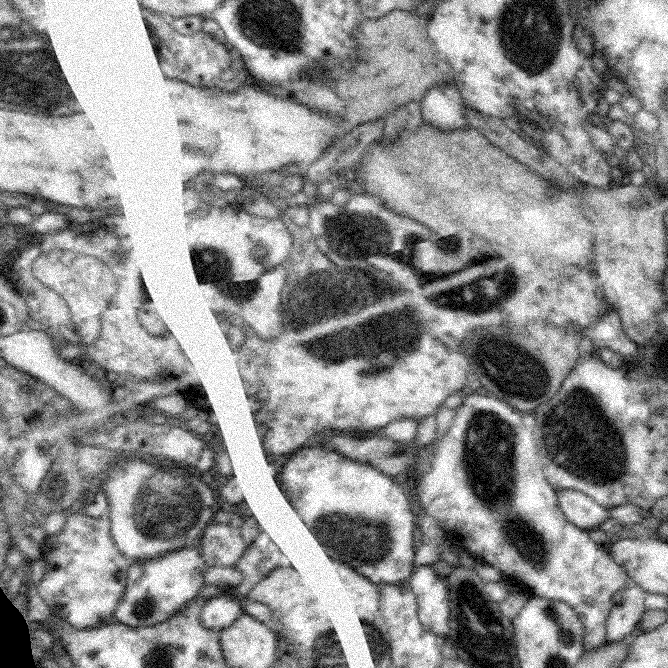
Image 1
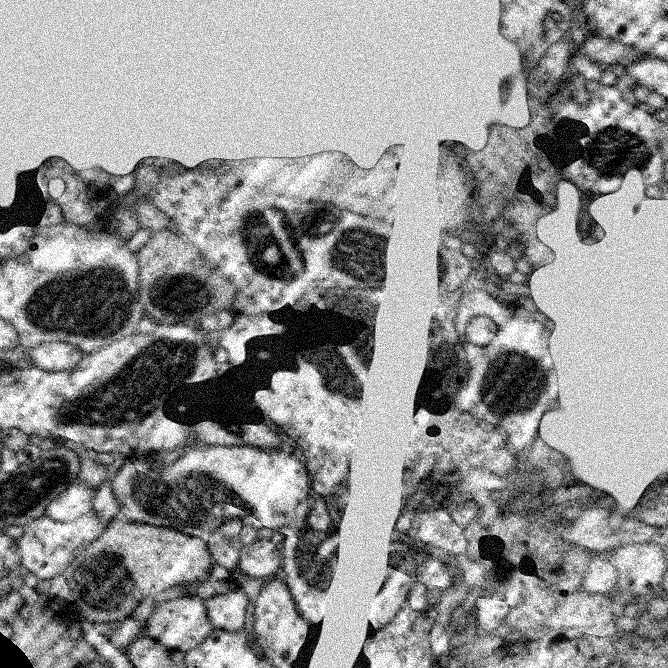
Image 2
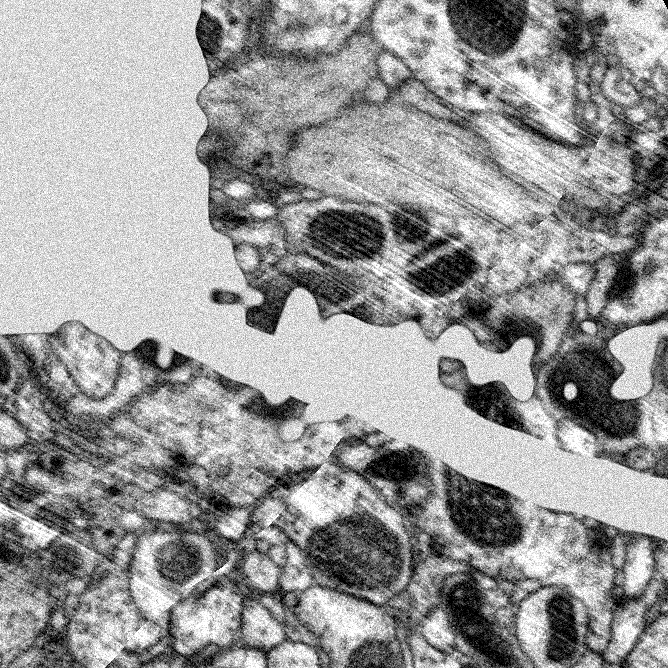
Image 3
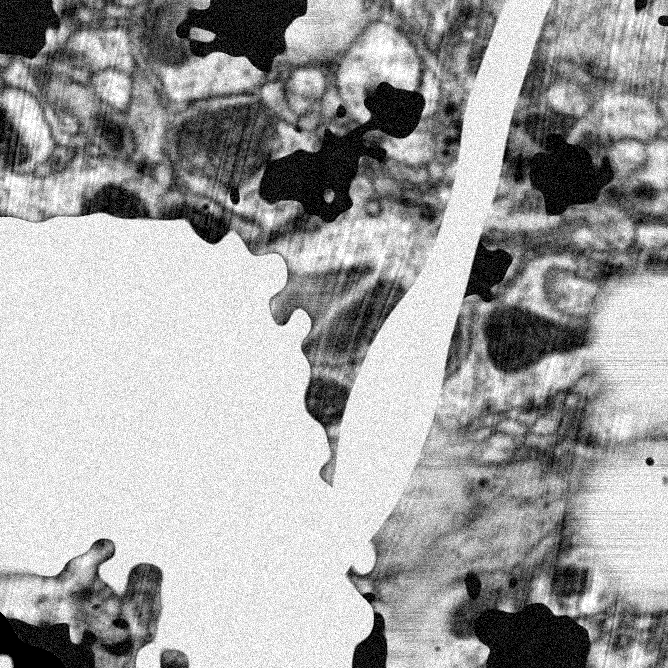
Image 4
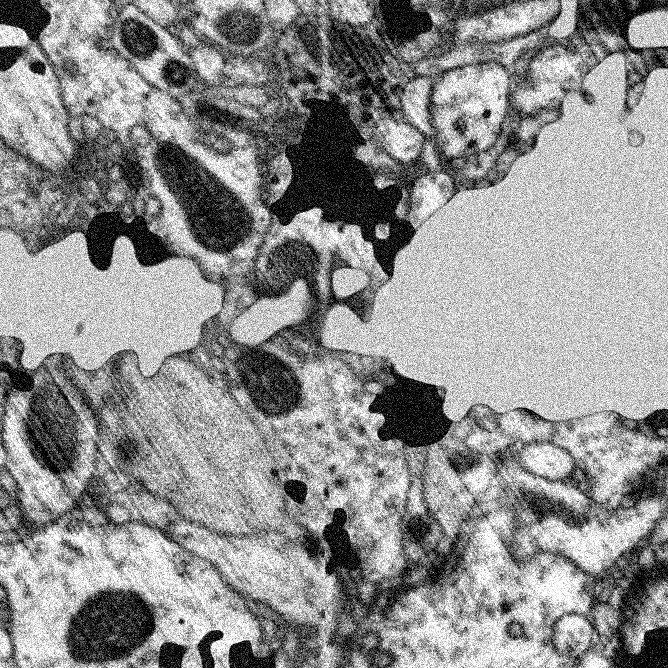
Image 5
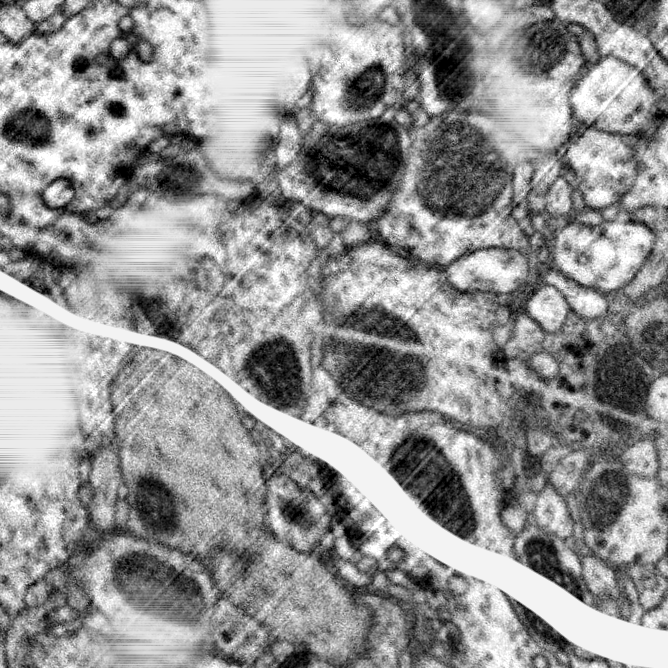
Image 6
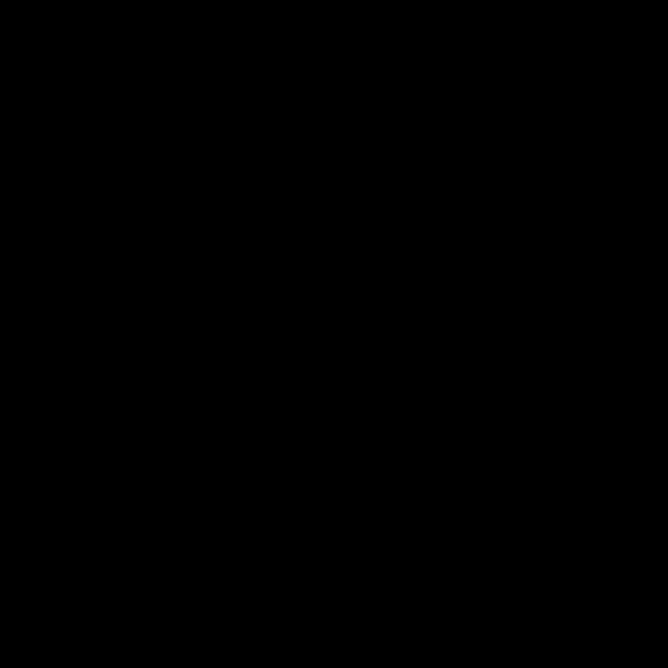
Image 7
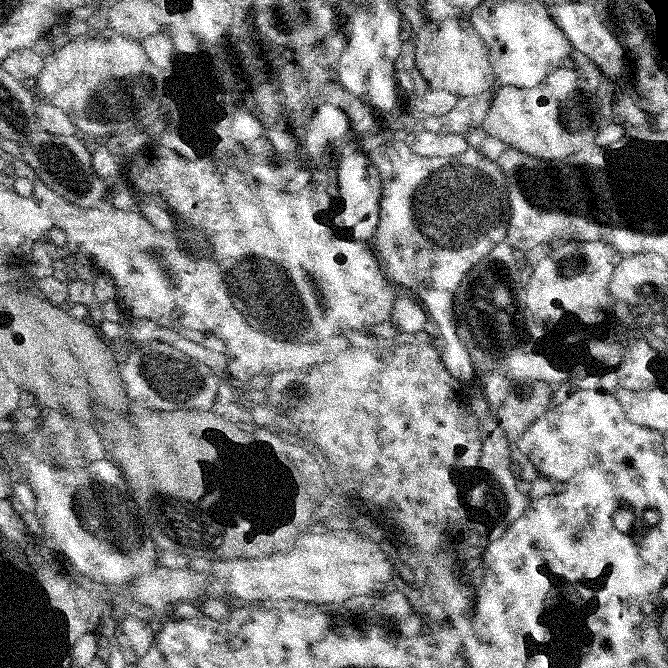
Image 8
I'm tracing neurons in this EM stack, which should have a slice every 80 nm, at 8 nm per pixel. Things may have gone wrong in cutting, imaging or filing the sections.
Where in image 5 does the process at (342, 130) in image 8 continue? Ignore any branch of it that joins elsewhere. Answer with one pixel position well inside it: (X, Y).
(403, 141)

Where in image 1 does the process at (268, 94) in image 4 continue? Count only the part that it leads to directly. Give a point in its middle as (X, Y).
(262, 557)

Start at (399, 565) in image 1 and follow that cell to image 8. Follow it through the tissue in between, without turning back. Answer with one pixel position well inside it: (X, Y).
(439, 217)

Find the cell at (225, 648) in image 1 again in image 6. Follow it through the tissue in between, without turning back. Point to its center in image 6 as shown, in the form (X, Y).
(612, 95)

